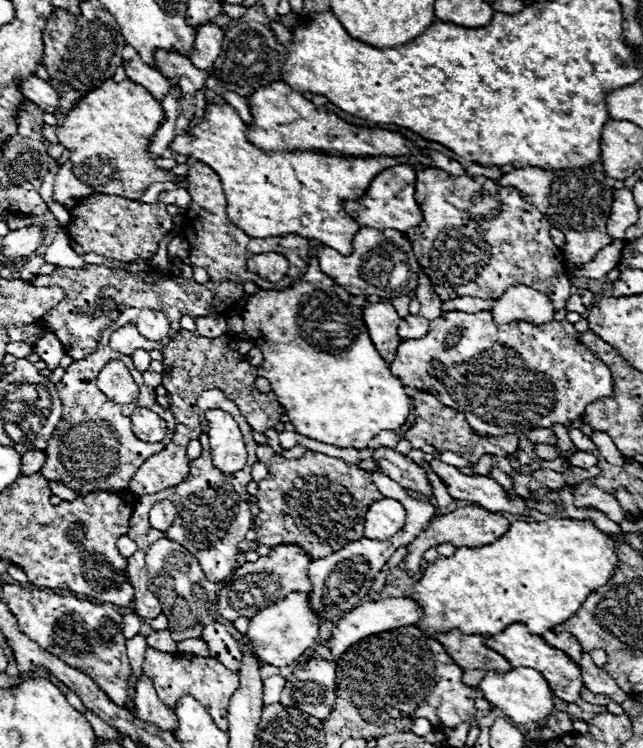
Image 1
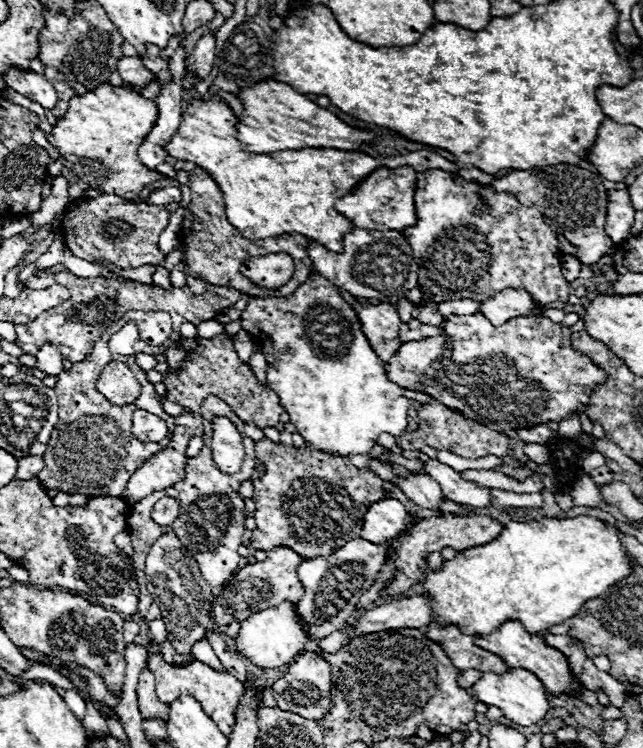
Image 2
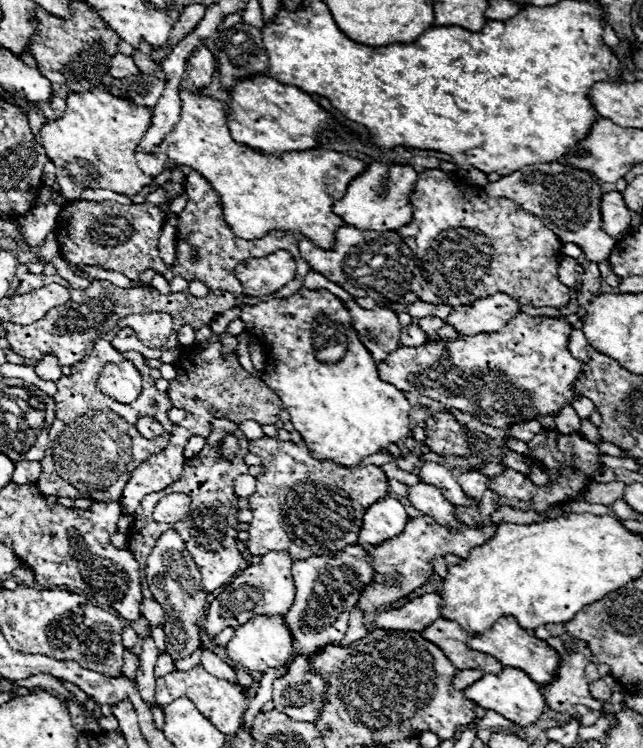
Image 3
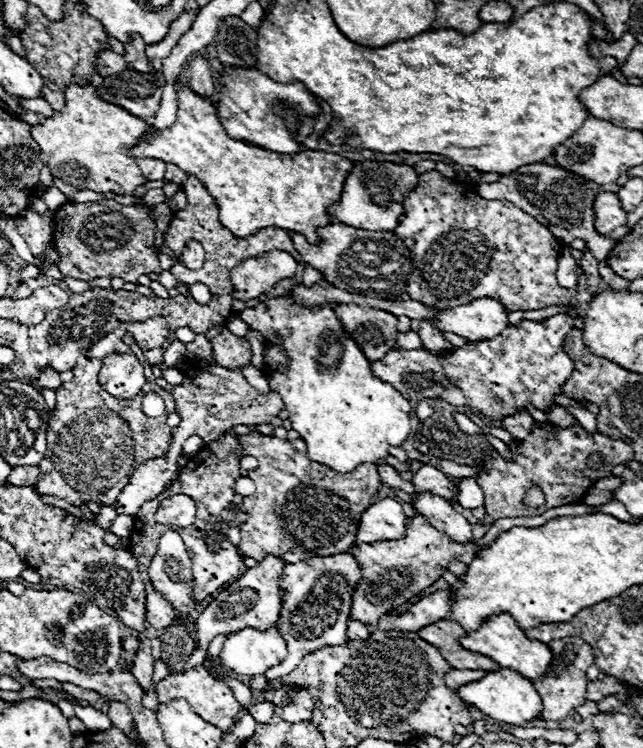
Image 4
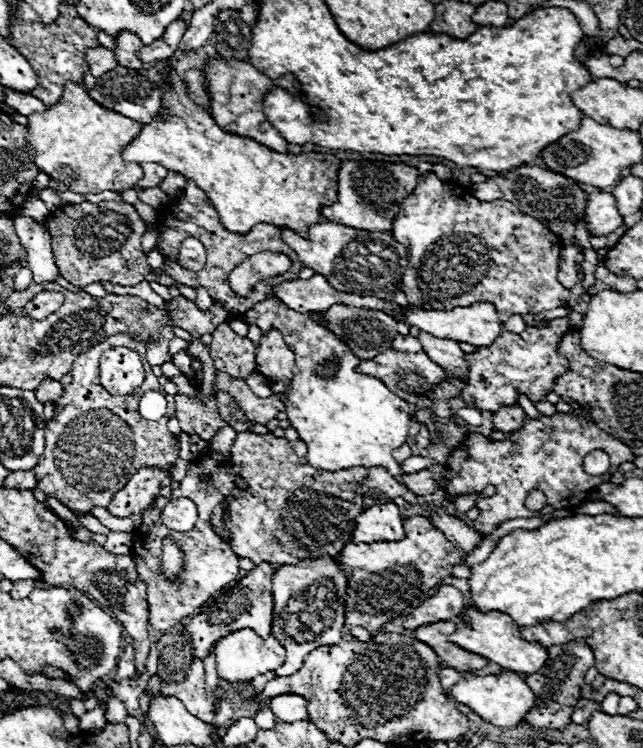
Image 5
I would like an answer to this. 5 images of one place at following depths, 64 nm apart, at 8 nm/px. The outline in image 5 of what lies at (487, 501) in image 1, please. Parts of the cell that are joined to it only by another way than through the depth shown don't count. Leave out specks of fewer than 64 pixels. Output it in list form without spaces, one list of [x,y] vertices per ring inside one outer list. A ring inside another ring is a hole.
[[[420,470],[416,474],[406,474],[406,476],[398,476],[398,480],[408,486],[416,496],[426,496],[426,494],[434,494],[440,490],[440,482],[434,478],[432,470]]]

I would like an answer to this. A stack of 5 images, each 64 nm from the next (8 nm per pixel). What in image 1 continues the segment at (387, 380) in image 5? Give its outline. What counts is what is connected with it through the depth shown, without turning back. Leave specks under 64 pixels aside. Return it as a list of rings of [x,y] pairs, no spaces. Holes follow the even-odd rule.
[[[450,310],[442,312],[434,322],[430,322],[426,336],[402,340],[390,370],[392,374],[400,376],[404,386],[428,390],[442,404],[462,412],[480,436],[500,438],[506,434],[526,434],[528,430],[552,428],[554,424],[568,428],[571,422],[582,418],[590,402],[612,396],[614,388],[610,368],[602,364],[600,358],[596,358],[590,350],[586,350],[586,346],[578,342],[576,334],[578,332],[574,330],[574,324],[566,320],[548,322],[544,326],[510,322],[500,324],[498,328],[488,310],[474,314]]]

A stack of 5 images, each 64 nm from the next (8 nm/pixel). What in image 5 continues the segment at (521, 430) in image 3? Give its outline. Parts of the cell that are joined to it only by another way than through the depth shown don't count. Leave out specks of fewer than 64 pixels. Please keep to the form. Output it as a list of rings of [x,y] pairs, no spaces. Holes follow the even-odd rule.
[[[504,406],[502,410],[494,412],[494,428],[502,432],[518,432],[524,424],[524,410],[520,406]]]

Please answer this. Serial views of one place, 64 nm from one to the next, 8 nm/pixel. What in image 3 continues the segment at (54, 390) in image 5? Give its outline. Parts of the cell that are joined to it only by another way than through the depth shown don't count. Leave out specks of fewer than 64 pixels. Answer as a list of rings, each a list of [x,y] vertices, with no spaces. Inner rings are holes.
[[[44,354],[34,370],[42,380],[58,380],[62,376],[62,366],[52,354]]]

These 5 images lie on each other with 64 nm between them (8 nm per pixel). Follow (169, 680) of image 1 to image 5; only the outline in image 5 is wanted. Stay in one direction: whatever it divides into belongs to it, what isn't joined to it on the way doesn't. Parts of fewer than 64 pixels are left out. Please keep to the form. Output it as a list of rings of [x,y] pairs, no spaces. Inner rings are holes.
[[[196,660],[182,682],[162,682],[162,696],[180,698],[194,716],[202,718],[202,722],[224,728],[228,722],[232,722],[234,706],[226,698],[224,688],[218,686],[212,696],[208,696],[204,688],[206,688],[204,664]]]

